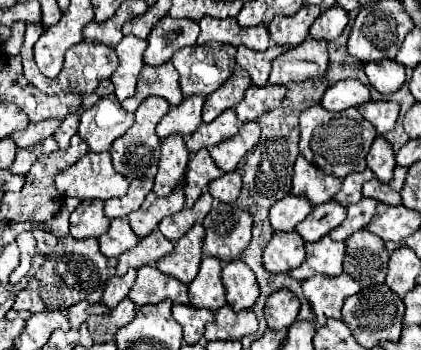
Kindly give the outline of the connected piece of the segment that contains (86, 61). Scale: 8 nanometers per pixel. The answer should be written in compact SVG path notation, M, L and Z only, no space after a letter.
M27 24L27 30L25 30L25 42L23 42L23 48L21 48L21 58L23 58L23 68L25 68L25 78L35 86L39 88L41 92L45 94L57 94L59 90L63 92L77 92L77 94L87 94L87 92L93 92L101 80L109 78L117 66L119 66L119 60L117 60L117 54L115 54L115 48L107 46L107 44L101 44L101 42L93 42L93 40L81 40L79 44L71 46L69 48L69 54L65 56L65 64L63 64L63 74L59 74L55 80L49 80L41 74L41 70L37 68L35 60L33 60L33 44L37 42L39 37L44 31L44 26L40 24Z

